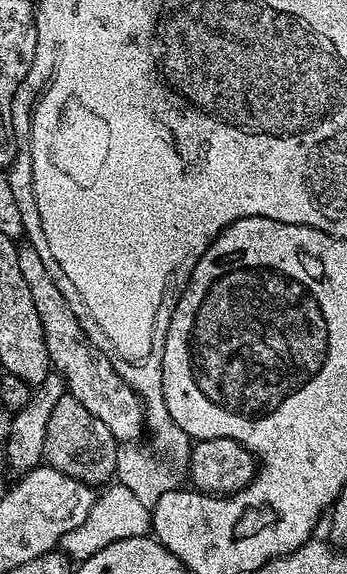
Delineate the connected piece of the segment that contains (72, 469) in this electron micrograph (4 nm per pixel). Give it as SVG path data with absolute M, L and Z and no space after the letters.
M68 397L61 398L59 404L55 404L45 433L43 460L46 465L72 479L92 486L103 486L116 475L119 449L117 438L107 424L88 412L83 404Z

